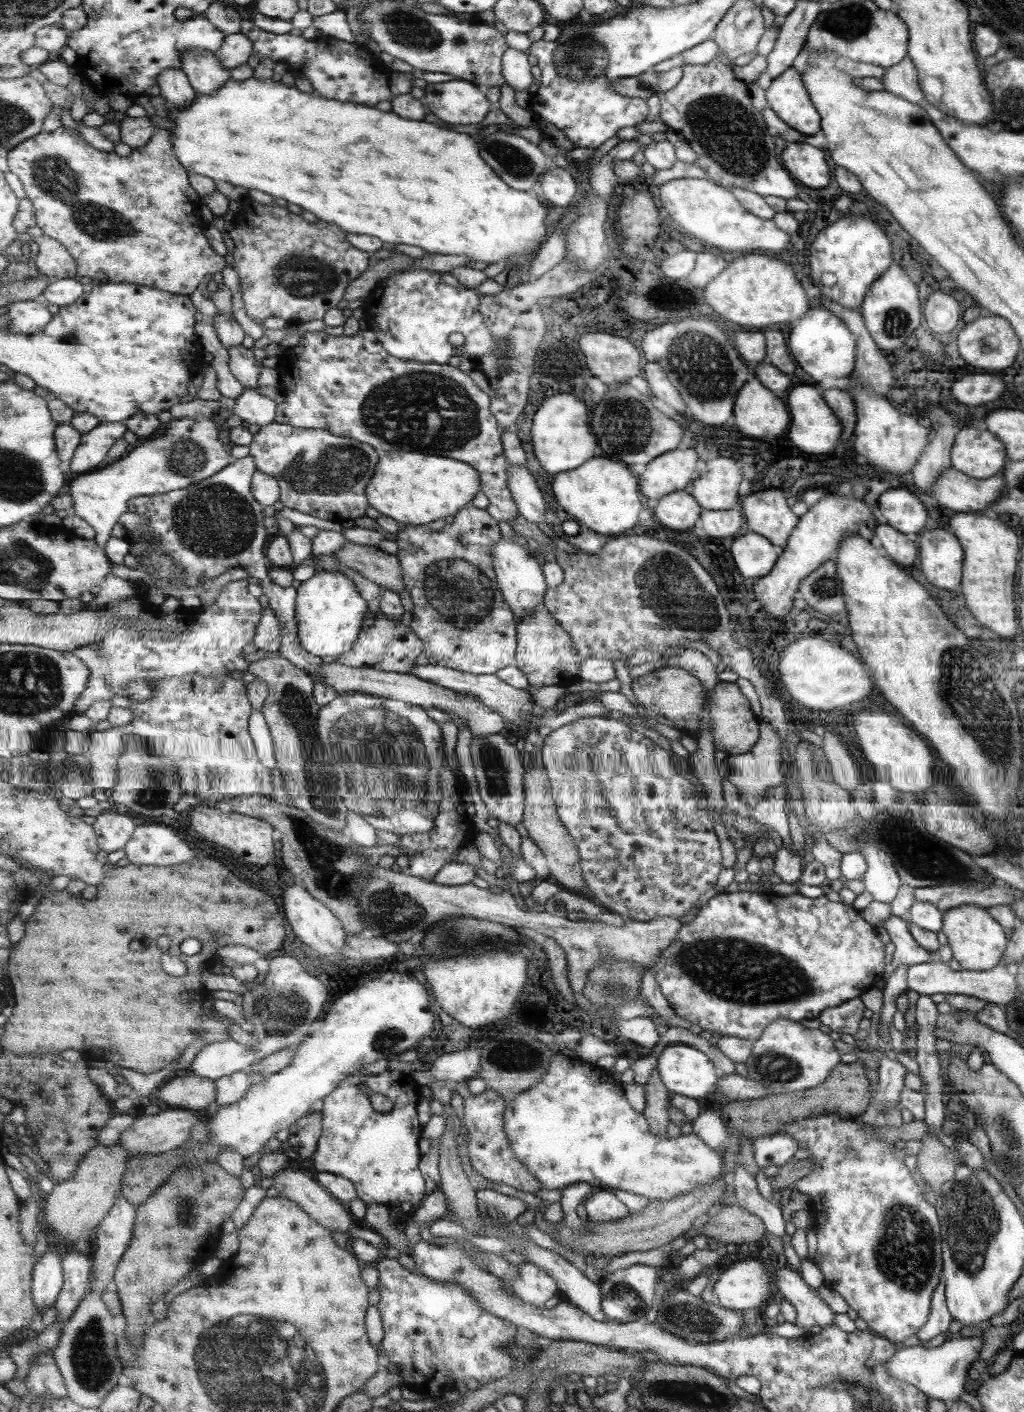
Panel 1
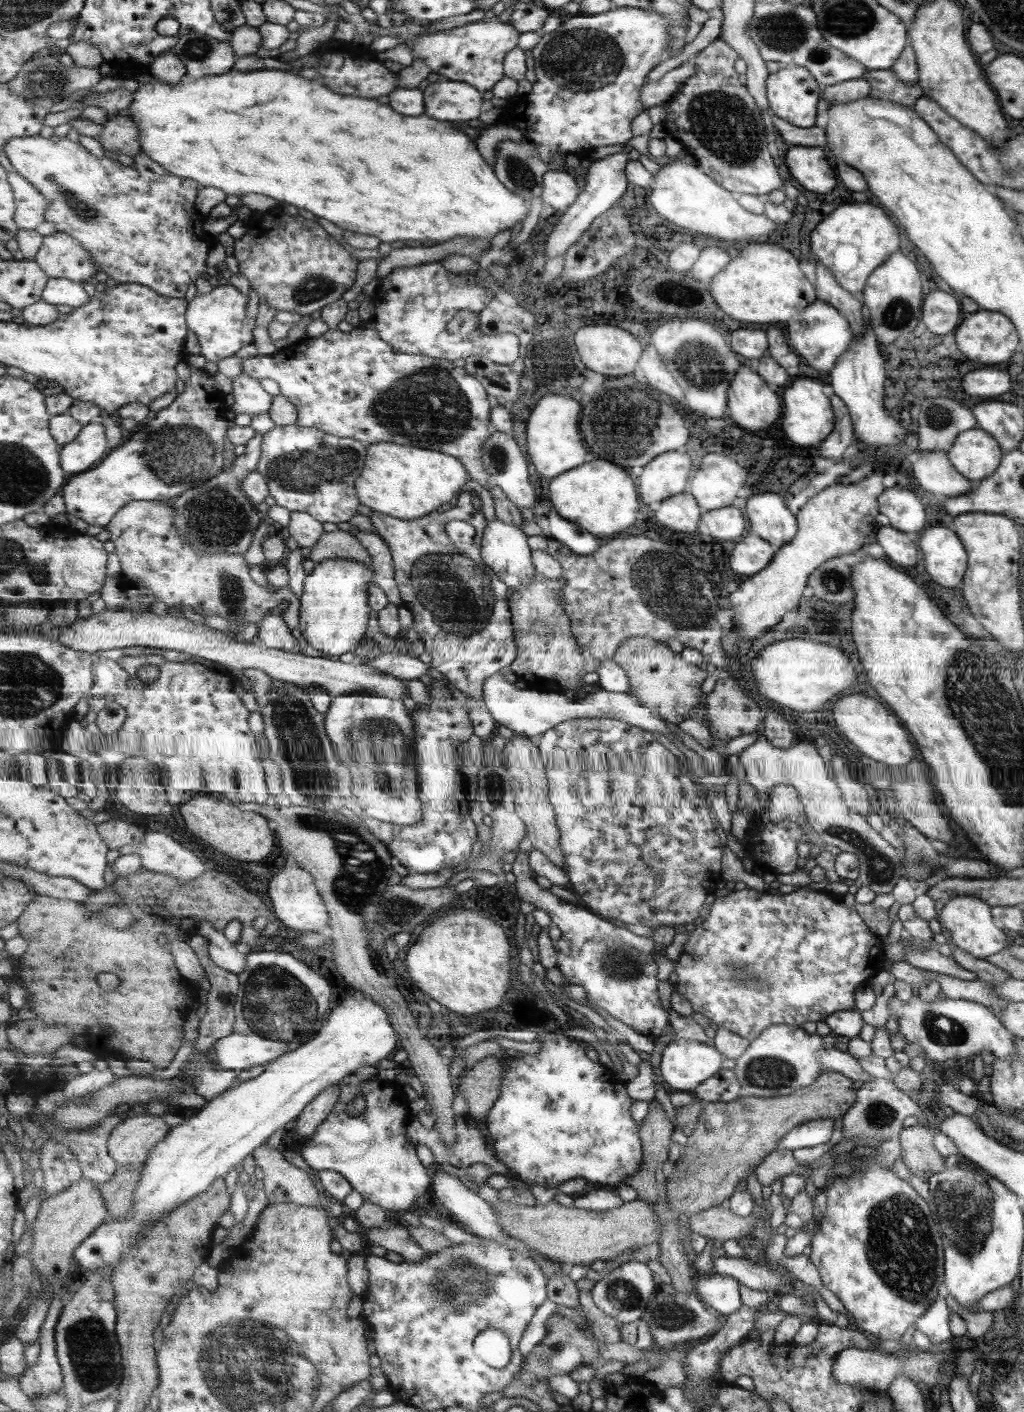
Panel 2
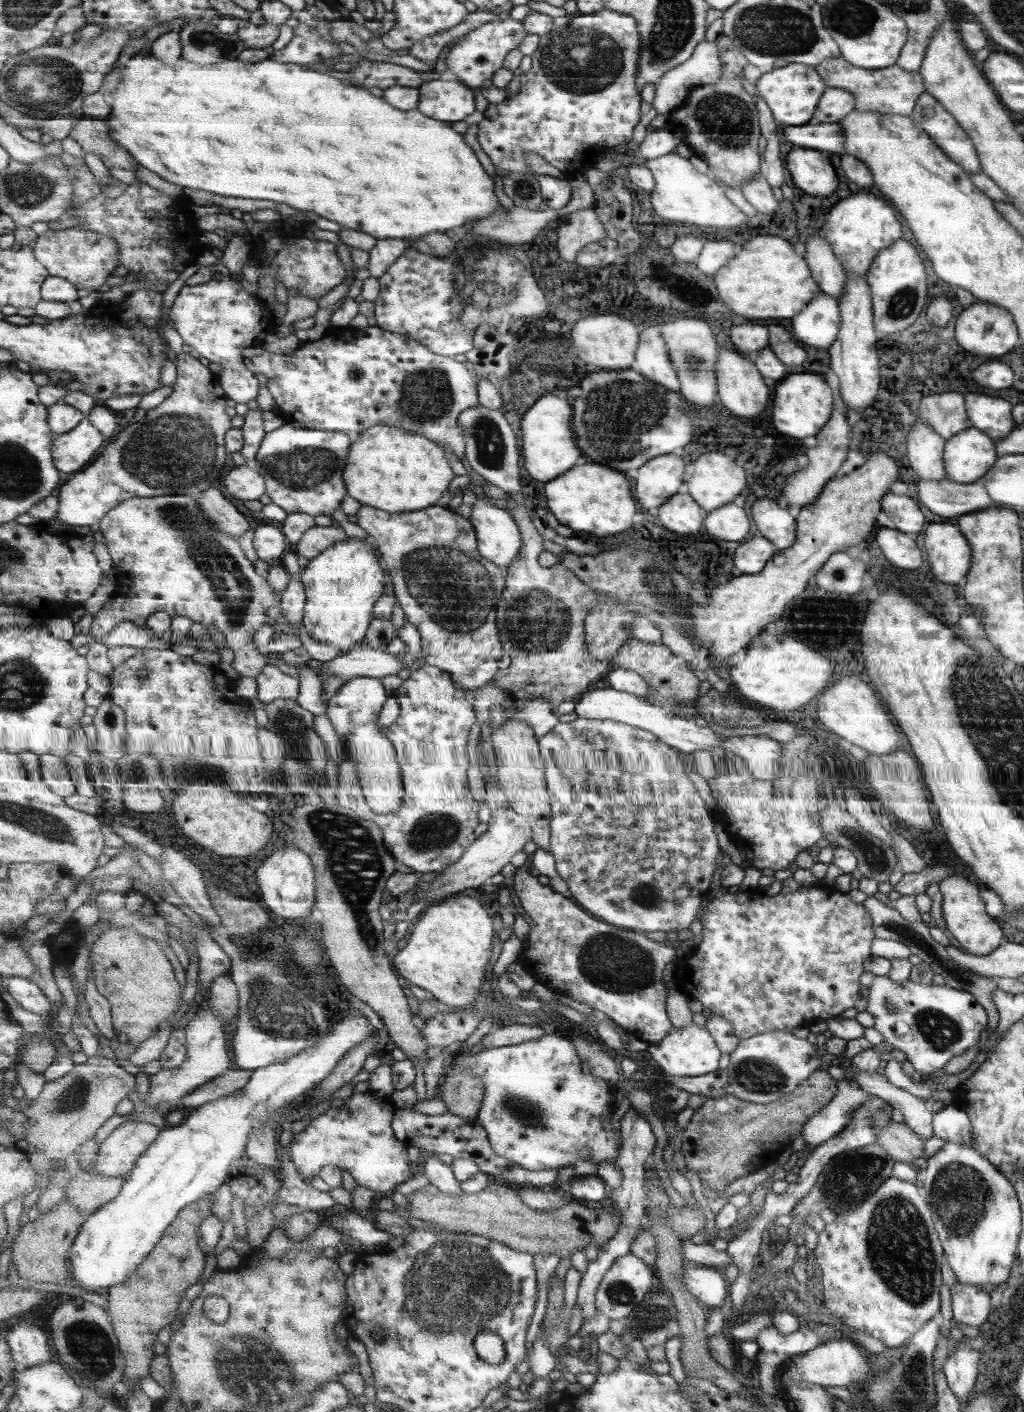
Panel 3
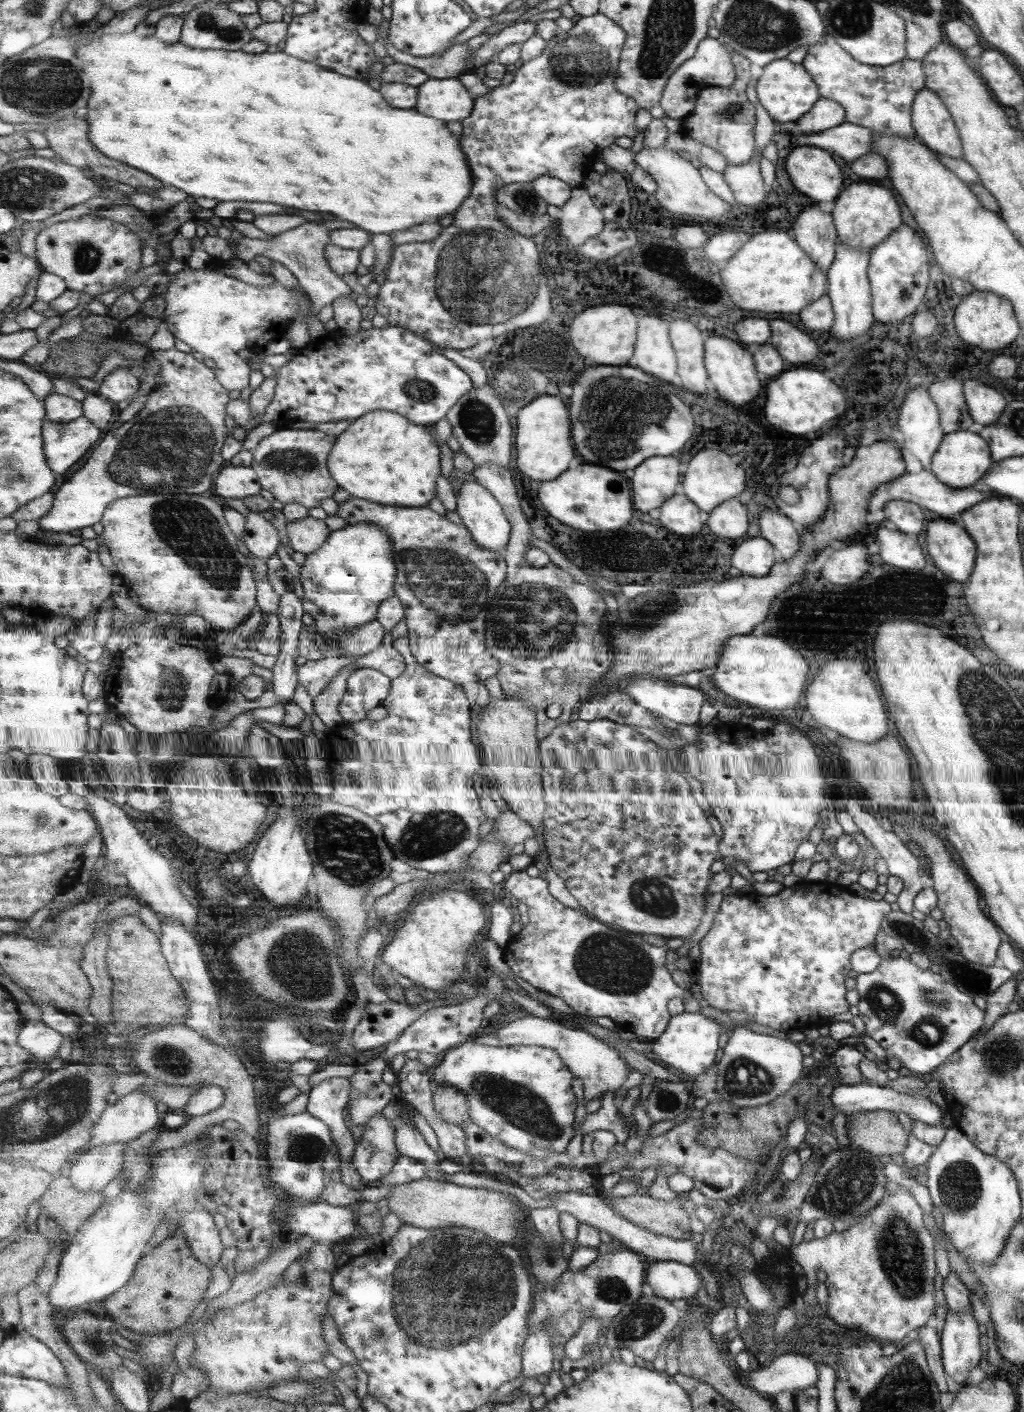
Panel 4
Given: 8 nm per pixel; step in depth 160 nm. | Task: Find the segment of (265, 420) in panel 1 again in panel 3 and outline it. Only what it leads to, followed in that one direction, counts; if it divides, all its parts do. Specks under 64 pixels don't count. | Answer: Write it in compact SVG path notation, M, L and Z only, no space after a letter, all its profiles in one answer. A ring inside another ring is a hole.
M213 273L212 279L196 286L185 285L178 294L169 313L184 344L222 368L220 379L227 397L235 403L246 404L249 400L259 401L259 380L243 362L243 349L261 347L270 335L276 335L279 326L267 307L255 295L249 294L240 282L231 277Z

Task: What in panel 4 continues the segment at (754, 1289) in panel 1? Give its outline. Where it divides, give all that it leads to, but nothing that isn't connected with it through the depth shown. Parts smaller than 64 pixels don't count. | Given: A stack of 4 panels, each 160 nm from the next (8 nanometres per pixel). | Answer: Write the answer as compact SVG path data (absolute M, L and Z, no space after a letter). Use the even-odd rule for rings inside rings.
M669 1260L651 1262L647 1268L646 1282L655 1296L675 1302L679 1299L693 1302L701 1298L701 1278L691 1266Z

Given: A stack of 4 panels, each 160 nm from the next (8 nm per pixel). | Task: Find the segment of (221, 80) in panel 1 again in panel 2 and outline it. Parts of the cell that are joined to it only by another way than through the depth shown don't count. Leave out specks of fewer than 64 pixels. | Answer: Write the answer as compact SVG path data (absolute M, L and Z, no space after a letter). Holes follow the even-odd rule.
M186 34L173 49L188 68L188 73L195 78L225 74L232 71L238 62L230 40L219 40L208 34Z

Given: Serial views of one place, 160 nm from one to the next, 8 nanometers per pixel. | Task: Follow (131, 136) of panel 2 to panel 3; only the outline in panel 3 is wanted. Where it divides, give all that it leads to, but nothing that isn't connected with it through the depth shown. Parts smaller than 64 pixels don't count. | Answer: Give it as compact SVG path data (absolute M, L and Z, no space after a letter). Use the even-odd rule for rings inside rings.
M83 116L77 118L75 126L70 137L85 153L99 156L107 168L114 166L133 172L140 169L139 161L110 137L110 123L106 120Z

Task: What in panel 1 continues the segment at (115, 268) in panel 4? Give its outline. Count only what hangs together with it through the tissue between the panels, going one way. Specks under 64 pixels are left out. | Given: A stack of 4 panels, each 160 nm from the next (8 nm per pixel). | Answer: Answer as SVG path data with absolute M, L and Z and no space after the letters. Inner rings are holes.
M42 234L34 237L32 243L41 274L49 279L74 279L78 276L77 260L62 242Z

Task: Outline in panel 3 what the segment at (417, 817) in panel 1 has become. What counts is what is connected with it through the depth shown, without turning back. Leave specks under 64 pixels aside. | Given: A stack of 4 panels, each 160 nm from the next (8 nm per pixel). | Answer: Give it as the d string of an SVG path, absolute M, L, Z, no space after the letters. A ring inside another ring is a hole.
M362 676L343 683L340 691L327 701L326 715L335 725L339 738L349 752L350 760L358 767L364 795L376 814L395 814L403 806L401 800L407 794L403 787L403 772L395 744L387 739L386 732L377 723L379 710L387 697L387 690L381 679Z

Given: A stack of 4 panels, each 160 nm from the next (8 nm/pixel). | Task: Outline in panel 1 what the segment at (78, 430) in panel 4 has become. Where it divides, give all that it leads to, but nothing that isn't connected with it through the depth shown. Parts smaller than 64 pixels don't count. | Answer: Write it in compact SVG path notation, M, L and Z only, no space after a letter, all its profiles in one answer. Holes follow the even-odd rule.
M100 422L91 432L82 433L81 444L69 464L70 470L84 475L98 469L125 432L127 426L121 422Z

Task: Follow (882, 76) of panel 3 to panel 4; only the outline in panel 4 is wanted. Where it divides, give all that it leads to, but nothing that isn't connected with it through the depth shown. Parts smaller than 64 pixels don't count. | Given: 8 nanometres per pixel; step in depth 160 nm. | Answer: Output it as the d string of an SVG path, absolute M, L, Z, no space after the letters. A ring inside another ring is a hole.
M825 33L822 41L807 49L800 65L805 67L818 85L820 96L844 108L844 122L868 128L876 134L915 139L910 106L918 90L925 88L926 75L922 61L905 58L889 66L862 65L853 60L829 33Z

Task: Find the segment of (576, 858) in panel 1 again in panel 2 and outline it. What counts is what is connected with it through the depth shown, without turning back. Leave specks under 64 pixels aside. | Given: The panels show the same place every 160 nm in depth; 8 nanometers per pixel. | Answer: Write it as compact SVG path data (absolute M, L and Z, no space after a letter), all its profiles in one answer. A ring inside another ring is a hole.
M515 734L510 741L504 741L502 750L505 754L505 761L507 761L507 773L513 779L515 807L519 817L525 821L528 837L534 848L546 854L555 866L566 871L566 854L563 854L554 804L550 802L550 780L547 778L547 770L540 754L540 748L535 746L528 737Z

